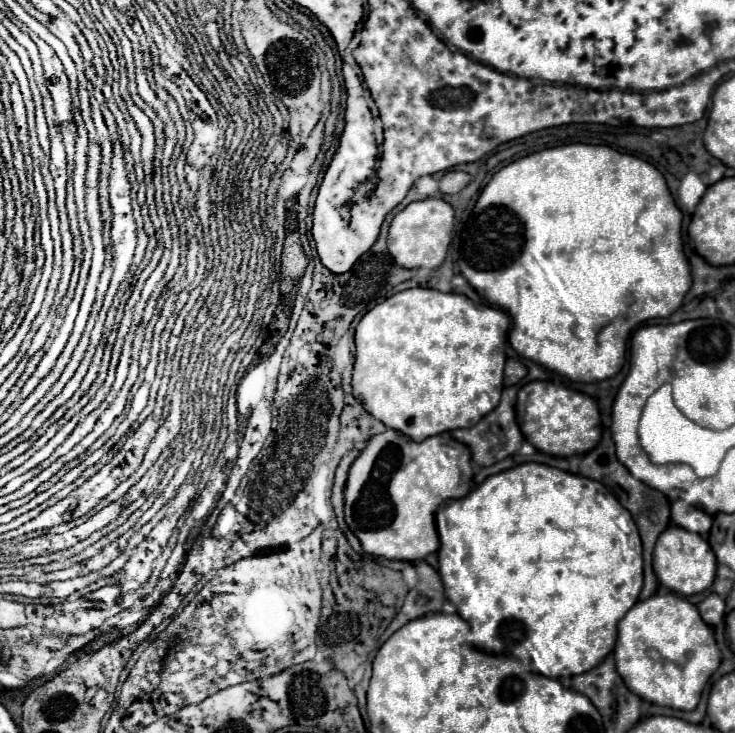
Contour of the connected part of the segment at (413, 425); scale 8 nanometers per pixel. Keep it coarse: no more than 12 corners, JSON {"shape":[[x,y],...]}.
{"shape":[[405,289],[363,315],[353,397],[413,441],[501,399],[509,317]]}

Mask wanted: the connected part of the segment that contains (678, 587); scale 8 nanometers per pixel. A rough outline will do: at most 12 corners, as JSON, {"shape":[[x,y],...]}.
{"shape":[[671,525],[653,571],[677,595],[711,587],[717,561],[701,535]]}

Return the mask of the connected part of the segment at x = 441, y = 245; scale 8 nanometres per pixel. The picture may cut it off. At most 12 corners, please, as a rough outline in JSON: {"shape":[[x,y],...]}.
{"shape":[[435,197],[391,221],[389,253],[407,269],[447,255],[455,211]]}

